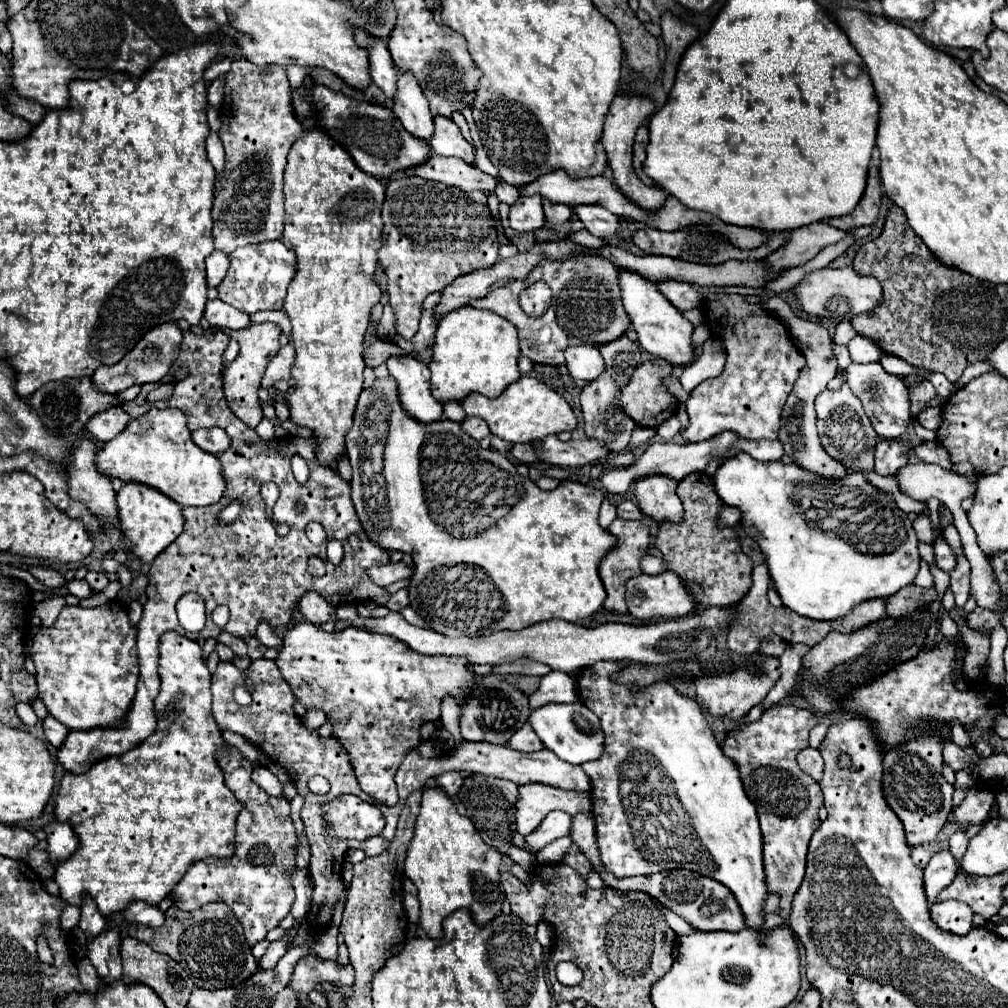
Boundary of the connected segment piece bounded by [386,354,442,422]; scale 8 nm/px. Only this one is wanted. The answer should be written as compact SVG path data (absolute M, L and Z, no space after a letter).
M412 354L392 356L386 362L390 376L398 382L400 402L420 422L434 422L442 418L442 404L430 394L430 370Z

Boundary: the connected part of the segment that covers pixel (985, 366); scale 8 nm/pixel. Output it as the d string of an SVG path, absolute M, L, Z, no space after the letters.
M988 360L970 364L970 366L964 370L962 378L956 382L956 388L962 388L962 386L966 386L966 384L968 384L972 378L976 378L976 376L980 376L980 374L984 374L984 372L988 372L988 370L992 370L992 364L990 364Z

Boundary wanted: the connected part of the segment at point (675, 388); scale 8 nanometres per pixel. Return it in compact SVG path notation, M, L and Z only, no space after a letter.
M668 378L668 380L666 380L666 384L668 384L670 392L672 392L672 394L674 394L674 396L676 396L680 402L686 402L686 400L688 400L690 392L686 392L678 380L674 380L674 378Z

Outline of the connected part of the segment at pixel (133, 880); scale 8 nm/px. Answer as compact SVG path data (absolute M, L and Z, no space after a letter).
M174 630L162 634L158 674L162 688L154 704L158 718L154 734L122 756L108 756L92 764L86 774L64 774L58 794L60 802L56 796L56 820L70 822L80 840L74 856L56 866L54 880L60 888L60 898L82 906L82 898L88 894L104 916L124 912L136 900L158 906L182 880L192 862L208 856L234 856L236 818L242 804L224 786L222 770L218 770L214 760L214 752L224 740L210 712L210 672L202 662L200 644Z

